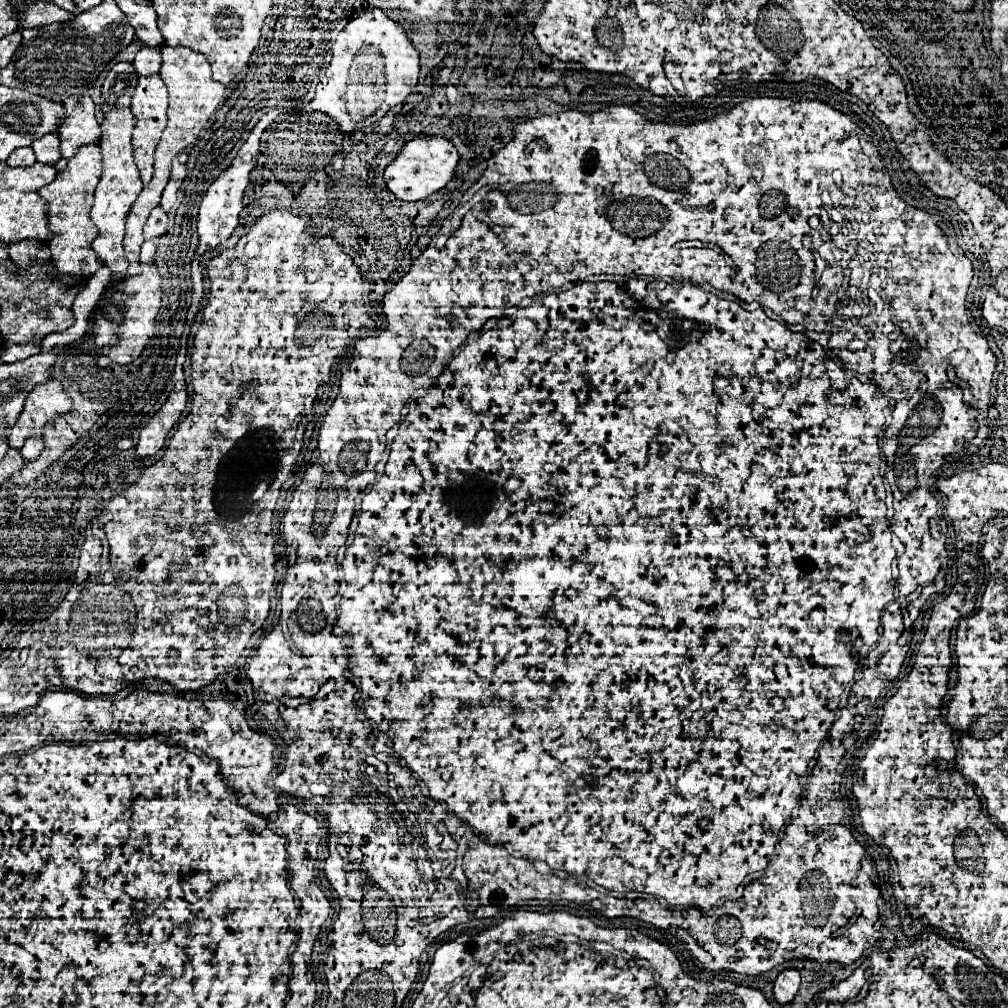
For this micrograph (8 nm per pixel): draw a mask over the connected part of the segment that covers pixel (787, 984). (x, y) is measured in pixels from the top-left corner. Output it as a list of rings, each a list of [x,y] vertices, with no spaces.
[[[783,970],[775,984],[773,984],[773,994],[775,994],[775,1002],[777,1004],[791,1004],[797,990],[799,990],[799,972],[797,970]]]

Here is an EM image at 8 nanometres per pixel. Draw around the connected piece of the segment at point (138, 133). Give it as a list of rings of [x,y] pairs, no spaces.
[[[159,74],[139,78],[139,86],[135,88],[131,110],[133,110],[135,118],[137,118],[137,124],[135,124],[135,130],[133,130],[133,156],[135,156],[135,164],[137,164],[139,172],[141,172],[143,186],[147,186],[147,182],[153,176],[155,148],[157,148],[157,142],[161,140],[161,134],[163,134],[163,130],[167,126],[167,108],[168,91],[165,84],[161,82]]]

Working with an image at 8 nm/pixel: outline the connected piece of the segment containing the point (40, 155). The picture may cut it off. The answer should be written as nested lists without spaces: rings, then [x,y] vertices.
[[[47,134],[41,140],[33,142],[33,152],[37,154],[37,162],[41,164],[55,164],[61,158],[59,152],[59,138],[55,134]]]

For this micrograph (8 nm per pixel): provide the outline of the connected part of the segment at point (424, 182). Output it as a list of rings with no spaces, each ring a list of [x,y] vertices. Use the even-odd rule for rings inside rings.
[[[425,136],[407,142],[397,160],[385,168],[383,178],[387,182],[387,188],[395,194],[395,198],[403,202],[417,202],[445,188],[447,182],[453,178],[457,164],[459,164],[459,152],[447,138]]]

